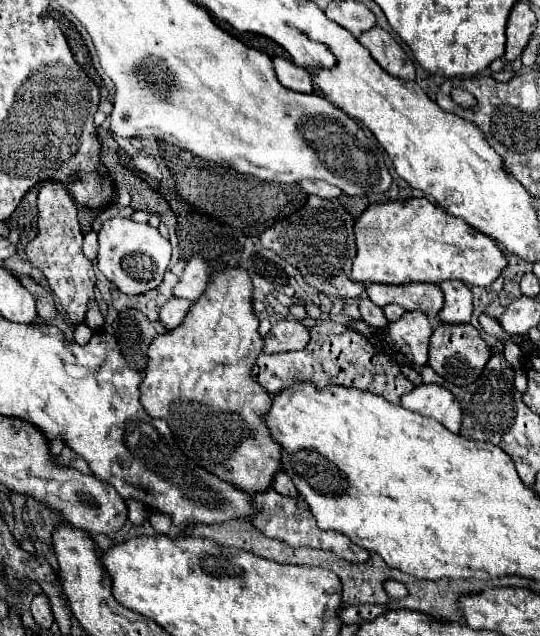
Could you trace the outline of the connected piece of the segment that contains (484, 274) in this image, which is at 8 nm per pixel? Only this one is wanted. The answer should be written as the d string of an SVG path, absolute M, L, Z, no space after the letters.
M405 199L405 201L387 201L369 205L355 219L355 243L357 255L353 259L351 281L359 283L443 283L447 279L459 279L467 285L489 287L505 269L507 259L499 247L487 237L475 231L465 221L445 213L443 207L431 203L429 199Z

